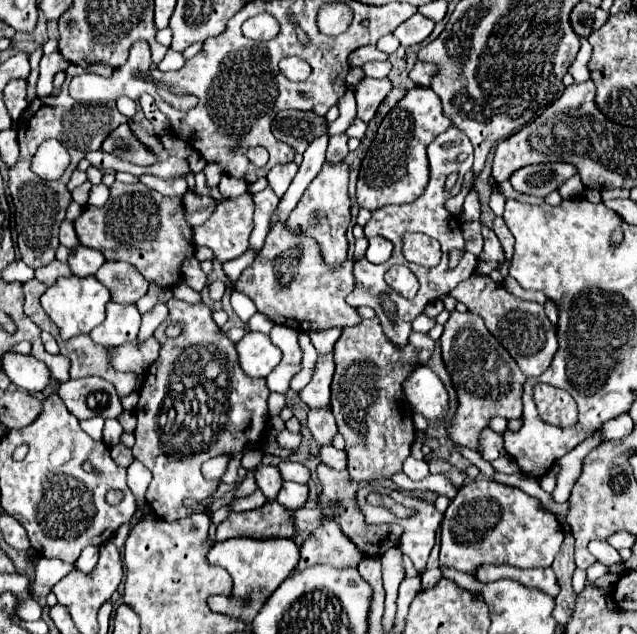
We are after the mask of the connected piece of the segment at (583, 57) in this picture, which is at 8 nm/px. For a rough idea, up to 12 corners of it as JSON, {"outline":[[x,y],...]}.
{"outline":[[580,38],[582,48],[568,73],[576,82],[590,79],[588,60],[592,56],[592,46],[588,38]]}

